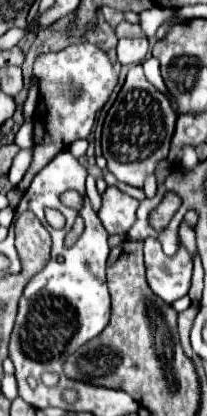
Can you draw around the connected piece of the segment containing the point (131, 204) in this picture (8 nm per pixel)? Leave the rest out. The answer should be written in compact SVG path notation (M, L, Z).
M107 186L103 192L103 206L99 210L99 220L109 234L127 234L133 226L135 210L139 200L119 192L115 186Z

